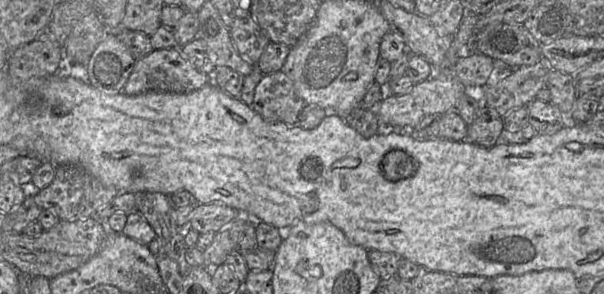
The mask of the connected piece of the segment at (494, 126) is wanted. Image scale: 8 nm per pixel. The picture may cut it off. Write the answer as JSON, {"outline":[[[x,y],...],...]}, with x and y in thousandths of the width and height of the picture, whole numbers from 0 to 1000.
{"outline":[[[796,361],[788,405],[775,425],[772,476],[801,500],[815,500],[825,486],[833,442],[833,398],[818,367]]]}

